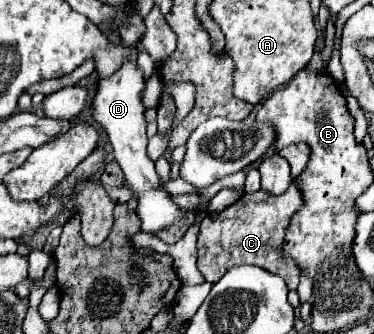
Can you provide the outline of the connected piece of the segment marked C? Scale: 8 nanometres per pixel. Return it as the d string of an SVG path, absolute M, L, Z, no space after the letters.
M292 182L286 194L274 196L258 190L254 194L246 194L246 198L240 198L218 214L206 216L198 232L198 270L208 282L218 282L230 268L240 264L254 264L282 276L288 288L294 290L298 286L300 270L292 258L286 258L282 246L286 230L290 226L290 218L302 206L302 192L298 190L298 184Z

